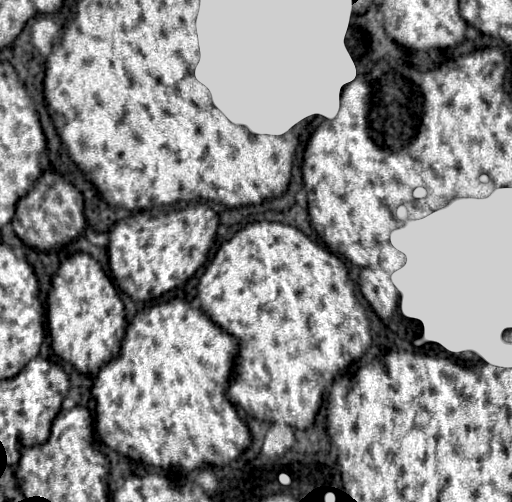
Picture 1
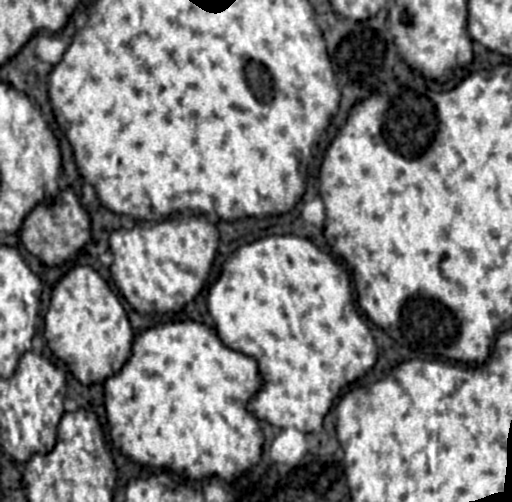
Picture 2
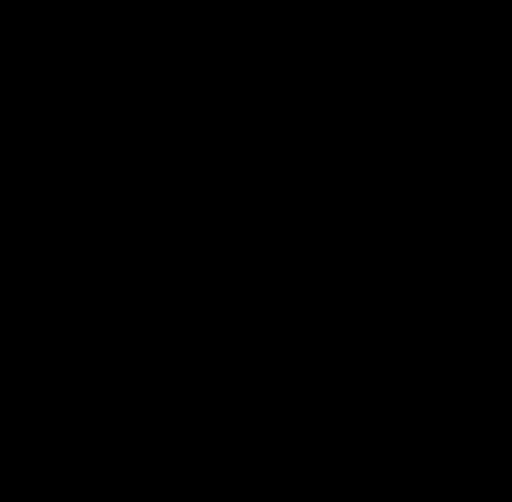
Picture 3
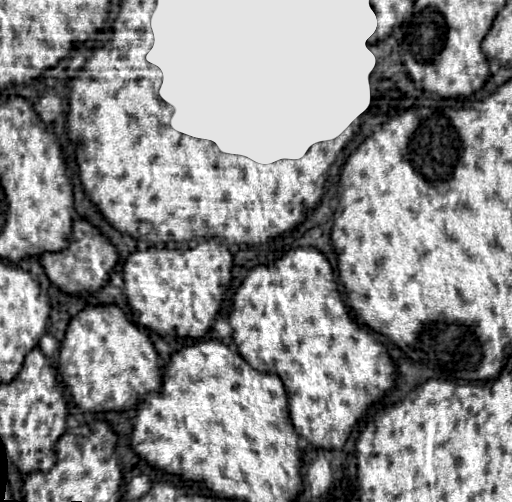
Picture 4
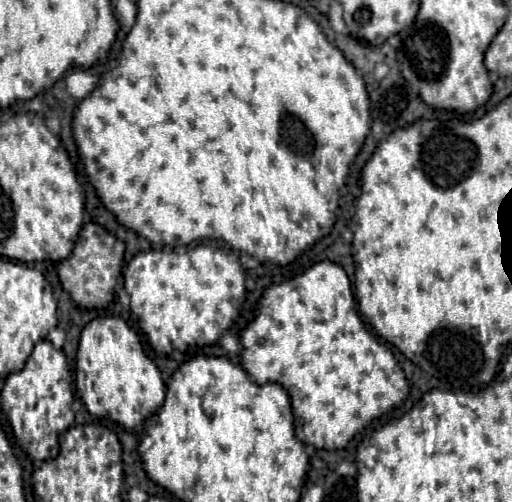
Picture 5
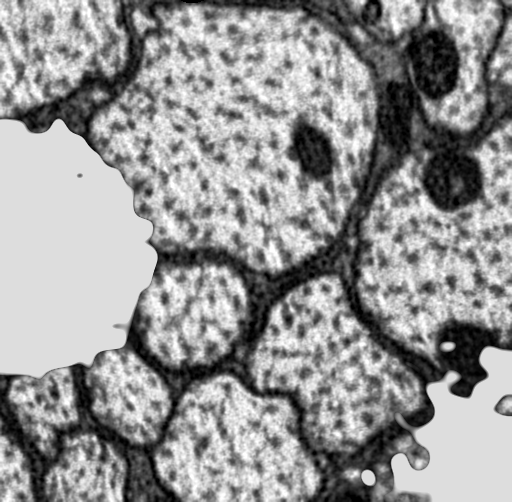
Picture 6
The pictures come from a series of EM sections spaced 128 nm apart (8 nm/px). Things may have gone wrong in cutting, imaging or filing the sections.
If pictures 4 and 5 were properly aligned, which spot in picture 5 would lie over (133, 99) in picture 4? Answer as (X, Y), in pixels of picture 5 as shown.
(133, 109)

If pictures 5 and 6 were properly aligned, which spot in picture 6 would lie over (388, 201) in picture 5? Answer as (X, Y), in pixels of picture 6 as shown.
(385, 210)

